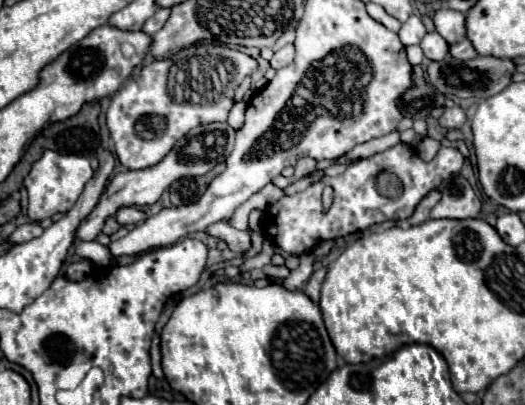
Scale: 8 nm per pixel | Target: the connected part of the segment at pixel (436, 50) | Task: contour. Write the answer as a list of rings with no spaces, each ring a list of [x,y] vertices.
[[[437,32],[427,34],[421,42],[421,48],[429,60],[443,60],[449,52],[449,44]]]

